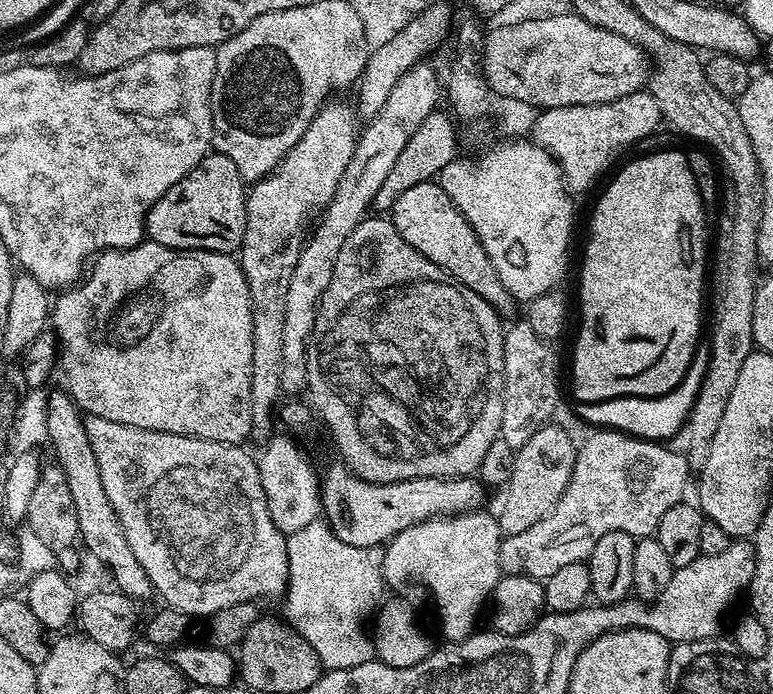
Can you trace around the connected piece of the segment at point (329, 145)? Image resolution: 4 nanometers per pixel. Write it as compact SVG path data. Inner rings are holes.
M329 99L320 107L310 126L306 126L306 134L294 142L273 172L247 189L242 204L244 237L238 259L248 283L252 307L254 354L250 358L250 414L253 441L264 442L273 435L272 415L276 412L276 403L282 399L282 329L290 274L306 243L310 225L334 198L338 182L356 148L358 113L349 101L347 104L336 99Z

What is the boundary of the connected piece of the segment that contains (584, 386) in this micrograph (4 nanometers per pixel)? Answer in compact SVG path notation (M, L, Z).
M672 148L630 161L597 198L596 209L592 212L592 229L588 232L588 245L584 248L584 265L580 268L580 333L576 336L576 349L572 352L572 392L580 404L613 400L619 396L661 396L682 382L696 353L696 345L702 340L700 311L706 308L704 212L706 205L698 194L698 182L694 182L694 174L690 174L688 157L683 151L675 152Z

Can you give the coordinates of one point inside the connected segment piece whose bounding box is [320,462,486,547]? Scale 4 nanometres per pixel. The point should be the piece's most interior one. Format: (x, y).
(361, 514)

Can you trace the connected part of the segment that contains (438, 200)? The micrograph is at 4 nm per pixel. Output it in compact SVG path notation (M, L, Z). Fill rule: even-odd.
M427 180L418 186L410 186L406 194L392 201L390 219L398 234L402 234L402 238L406 238L406 242L410 242L418 254L430 258L434 266L462 282L462 286L470 286L474 294L482 294L492 308L504 310L510 304L506 286L502 286L502 278L498 278L498 270L494 270L494 262L490 262L478 234L474 234L470 222L466 222L458 206L454 206L450 194L446 194L439 182Z

